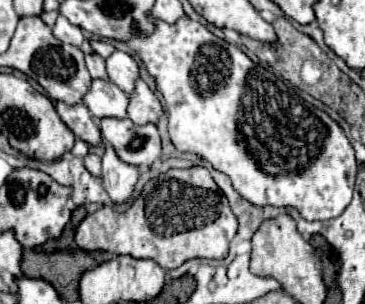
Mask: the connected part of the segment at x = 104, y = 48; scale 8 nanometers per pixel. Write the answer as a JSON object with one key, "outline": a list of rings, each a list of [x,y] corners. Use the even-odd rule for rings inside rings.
{"outline":[[[92,39],[92,41],[90,41],[90,45],[92,45],[94,53],[102,55],[104,59],[106,59],[106,57],[110,57],[110,53],[114,53],[114,47],[112,47],[108,41],[104,41],[104,39]]]}

